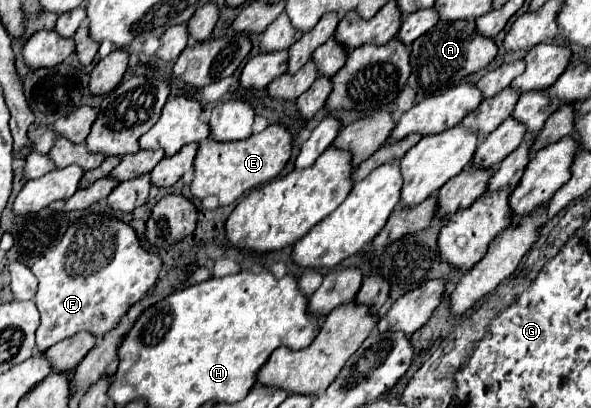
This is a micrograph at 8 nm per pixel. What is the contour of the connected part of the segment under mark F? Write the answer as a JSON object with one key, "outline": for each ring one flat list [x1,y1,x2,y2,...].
{"outline":[[82,216,66,230,56,246,32,266,32,274,38,278,36,306,42,314,36,330,36,350,44,352,48,346,80,330,102,338,108,330,114,330,128,308,140,302,156,284,160,268,160,258,140,246,136,232,128,224,110,216]]}

